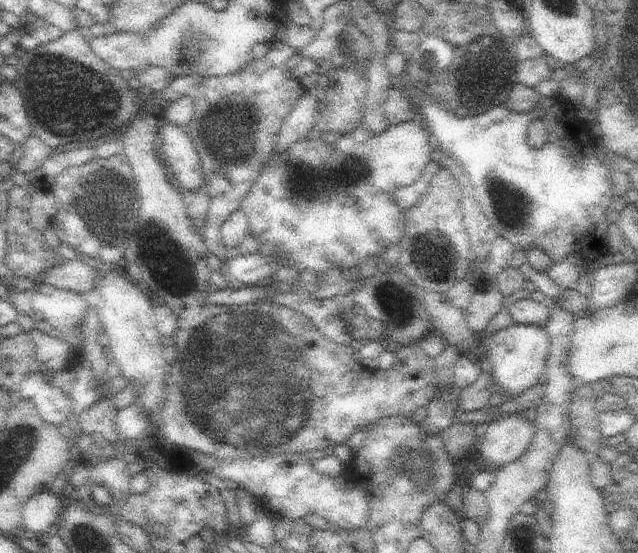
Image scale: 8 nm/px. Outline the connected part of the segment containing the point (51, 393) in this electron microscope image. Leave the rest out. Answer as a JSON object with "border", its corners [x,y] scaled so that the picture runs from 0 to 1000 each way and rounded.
{"border":[[[49,675],[45,682],[39,682],[30,696],[30,718],[45,722],[55,729],[55,736],[61,740],[61,750],[83,769],[96,769],[92,761],[92,703],[80,700],[77,693],[67,689],[64,675]]]}

